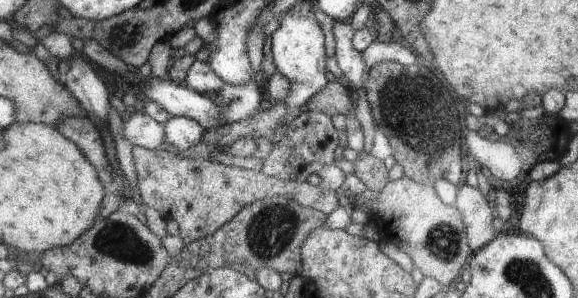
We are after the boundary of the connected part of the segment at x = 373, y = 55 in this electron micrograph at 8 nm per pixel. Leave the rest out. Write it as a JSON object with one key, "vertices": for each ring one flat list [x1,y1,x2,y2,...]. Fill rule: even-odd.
{"vertices":[[376,39,369,44,362,52,366,74,373,66,381,62,397,62,404,66,410,66,418,61,418,55,407,49,406,43,379,42]]}

